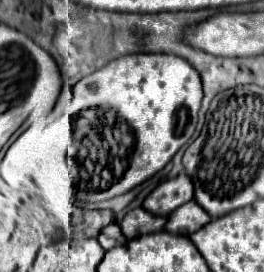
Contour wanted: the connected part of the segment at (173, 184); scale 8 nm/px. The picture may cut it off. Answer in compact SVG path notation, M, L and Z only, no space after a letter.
M180 172L176 178L170 178L162 182L158 188L154 188L144 200L144 208L156 216L168 216L178 206L190 202L192 198L194 198L192 180L186 176L186 172Z

